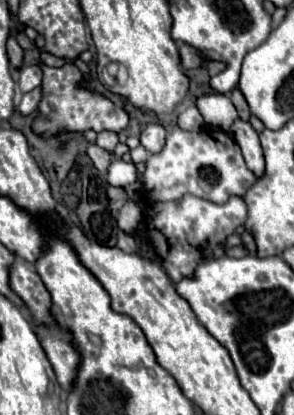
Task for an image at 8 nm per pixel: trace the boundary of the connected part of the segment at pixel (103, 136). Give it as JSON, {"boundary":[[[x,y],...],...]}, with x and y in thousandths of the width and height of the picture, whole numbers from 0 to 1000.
{"boundary":[[[347,313],[347,318],[333,323],[327,347],[333,347],[340,357],[367,361],[367,366],[388,366],[388,357],[395,357],[395,347],[401,347],[401,323],[395,323],[395,318],[374,318],[374,313]]]}

